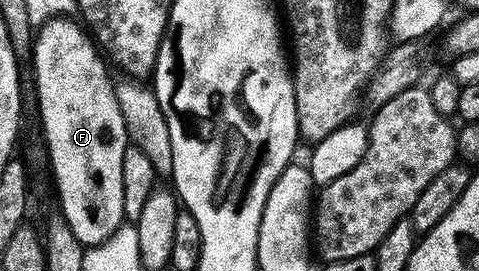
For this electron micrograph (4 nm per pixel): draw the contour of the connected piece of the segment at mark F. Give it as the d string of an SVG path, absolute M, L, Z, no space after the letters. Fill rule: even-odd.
M67 17L52 19L38 30L33 44L33 75L39 99L41 131L45 147L47 143L49 149L57 195L61 198L59 211L77 240L85 249L90 249L105 243L126 222L124 157L131 140L114 84L109 84L108 64L94 40L79 23L77 25L73 21Z

